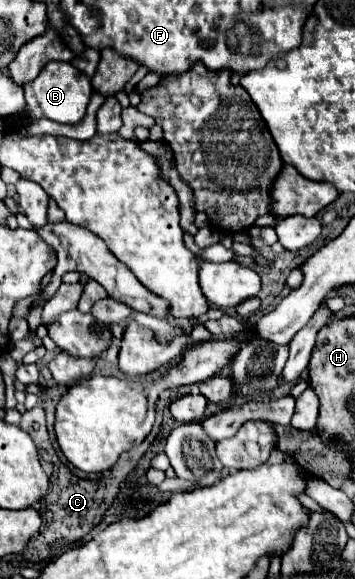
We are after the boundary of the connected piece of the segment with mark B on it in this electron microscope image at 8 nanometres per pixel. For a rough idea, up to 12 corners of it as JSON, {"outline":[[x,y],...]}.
{"outline":[[49,62],[23,86],[29,118],[79,124],[91,80]]}

